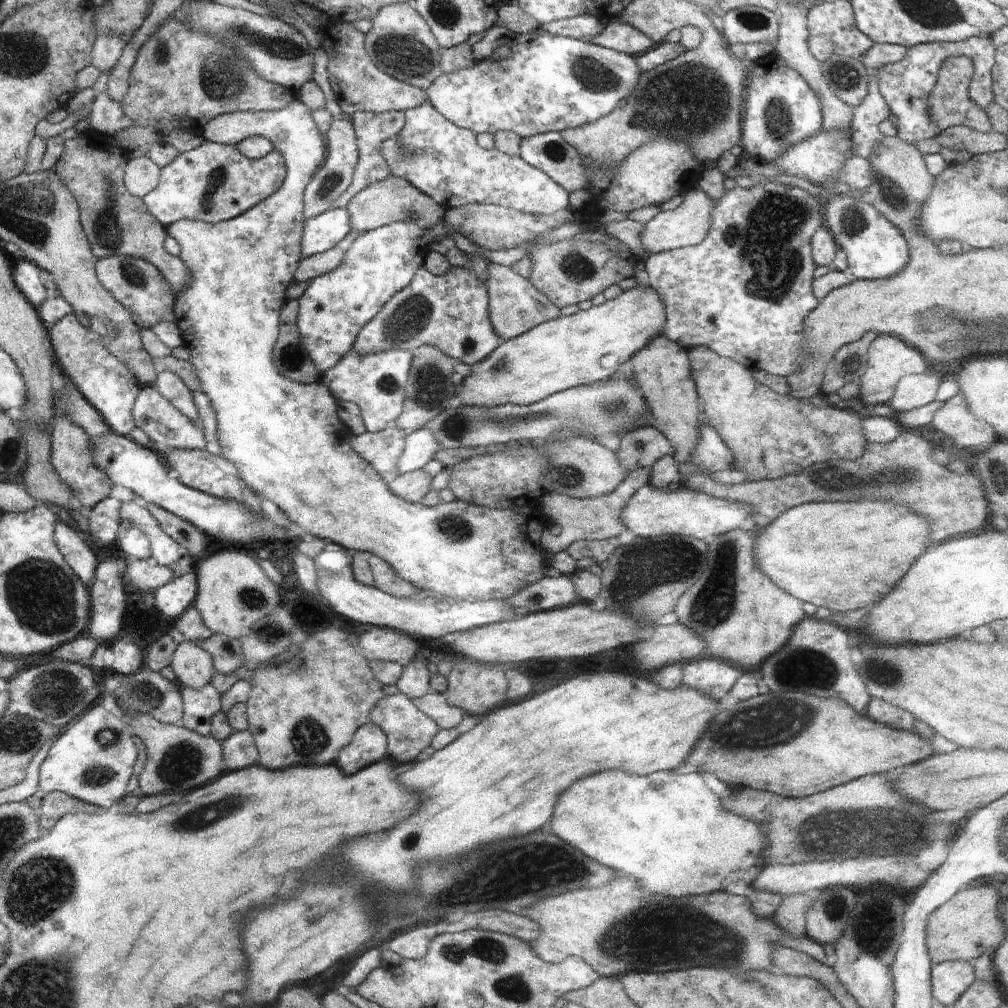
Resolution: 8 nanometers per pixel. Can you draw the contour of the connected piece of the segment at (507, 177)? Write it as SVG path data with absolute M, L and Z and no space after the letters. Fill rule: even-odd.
M430 100L416 108L402 110L402 114L402 141L408 147L423 152L401 161L396 157L394 142L387 139L380 146L382 158L388 164L391 174L408 180L445 210L468 204L490 204L527 214L550 216L562 212L570 205L569 192L554 180L550 180L544 172L530 166L520 156L508 156L500 150L481 148L474 132L447 120L434 108Z

